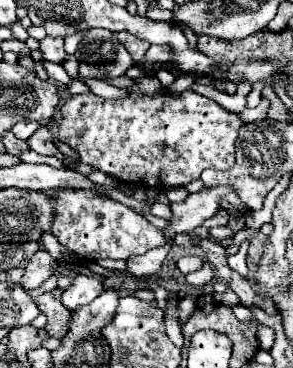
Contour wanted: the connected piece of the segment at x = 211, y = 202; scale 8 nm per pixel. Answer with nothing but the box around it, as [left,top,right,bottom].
[164,187,234,241]

